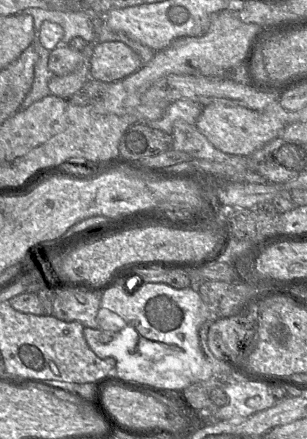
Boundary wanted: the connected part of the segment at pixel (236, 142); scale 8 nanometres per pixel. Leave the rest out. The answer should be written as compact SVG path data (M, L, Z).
M209 104L203 106L195 126L219 151L230 155L247 157L267 142L280 136L280 130L285 126L285 123L276 117L270 117L263 112L241 106Z

